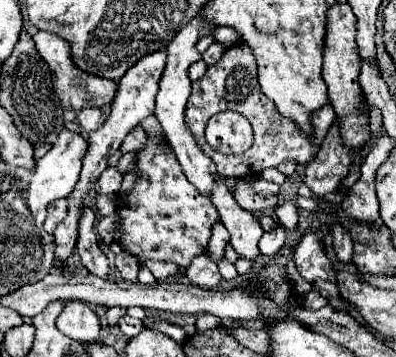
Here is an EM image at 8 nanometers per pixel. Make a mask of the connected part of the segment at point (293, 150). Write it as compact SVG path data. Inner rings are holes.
M245 44L227 48L223 58L217 64L209 66L209 70L203 78L193 82L193 92L189 96L187 110L185 110L185 122L187 122L189 130L193 130L193 136L197 138L199 146L205 150L207 156L211 156L211 160L217 164L217 172L223 178L255 178L255 176L259 176L261 170L279 166L285 160L295 160L299 164L307 164L309 158L313 158L313 154L317 154L317 150L321 148L325 132L331 128L333 120L335 120L335 112L331 106L323 106L317 112L313 112L313 116L311 116L313 134L307 138L305 132L299 130L293 120L281 116L277 112L275 104L265 94L261 94L261 90L257 86L257 64L253 62L253 54ZM223 110L235 110L251 122L254 142L247 152L243 152L243 156L225 156L225 154L213 150L205 140L207 120Z

